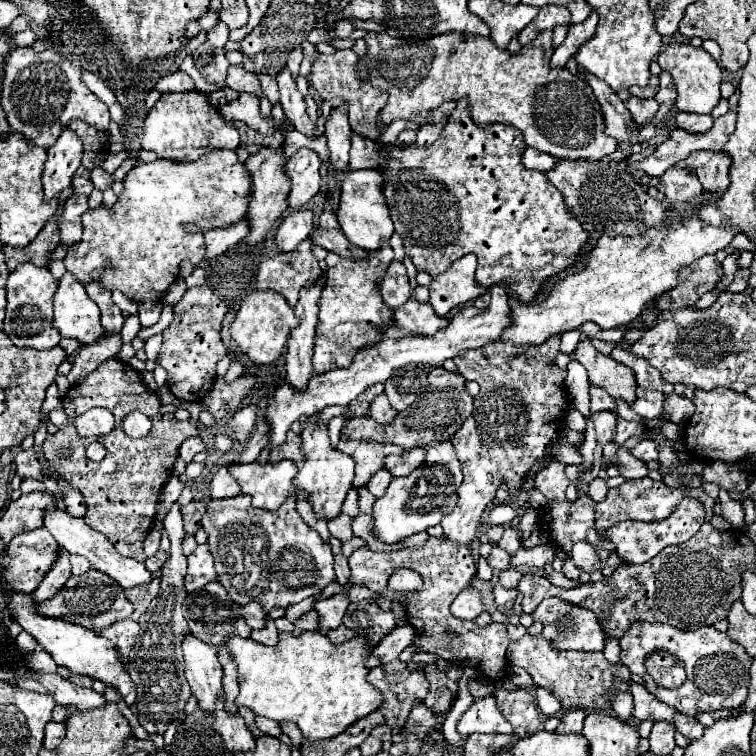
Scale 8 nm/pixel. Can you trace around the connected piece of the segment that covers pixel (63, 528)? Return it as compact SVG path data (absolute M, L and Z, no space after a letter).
M55 510L55 512L47 512L47 518L45 518L45 528L51 532L51 536L71 554L81 554L85 556L91 566L107 576L111 576L121 588L135 588L135 586L141 586L145 582L151 580L151 572L145 568L143 562L137 562L133 558L123 558L121 554L117 554L117 550L113 548L113 544L97 530L93 530L91 526L85 524L85 520L81 518L73 518L69 516L65 510Z

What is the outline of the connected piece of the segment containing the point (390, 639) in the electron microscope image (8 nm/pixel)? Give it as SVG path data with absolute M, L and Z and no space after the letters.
M405 622L403 626L397 626L395 630L383 636L383 640L373 650L373 656L379 658L383 664L397 660L399 654L413 642L413 636L415 636L415 628L409 622Z

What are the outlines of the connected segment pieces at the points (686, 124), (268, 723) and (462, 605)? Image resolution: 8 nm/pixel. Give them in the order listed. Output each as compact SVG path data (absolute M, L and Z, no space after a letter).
M677 112L677 124L679 128L691 132L691 134L703 134L713 126L711 116L699 116L699 114L687 114L687 112Z
M255 716L255 724L261 732L269 734L269 736L279 736L279 726L273 722L273 720L267 720L267 718L261 718L261 716Z
M467 586L451 604L451 614L465 618L465 620L475 620L479 614L485 612L485 606L481 602L481 594L477 588Z

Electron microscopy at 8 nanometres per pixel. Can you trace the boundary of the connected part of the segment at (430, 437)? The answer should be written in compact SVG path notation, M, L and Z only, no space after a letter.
M433 368L427 374L427 390L415 404L403 412L399 412L393 422L379 424L371 420L371 416L355 416L349 418L341 430L341 438L353 438L353 440L375 440L375 442L391 442L405 450L435 444L451 438L463 424L463 420L473 412L473 398L467 394L465 378L459 372L447 372L445 368Z

